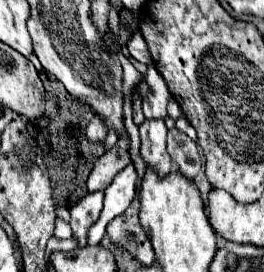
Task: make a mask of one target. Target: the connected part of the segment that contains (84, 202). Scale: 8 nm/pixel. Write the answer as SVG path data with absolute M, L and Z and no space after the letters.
M94 191L94 193L88 193L84 199L80 199L76 205L72 205L70 209L70 217L72 217L70 225L74 235L80 241L80 247L86 245L86 231L98 219L102 201L104 201L104 191Z

